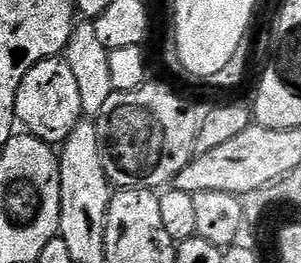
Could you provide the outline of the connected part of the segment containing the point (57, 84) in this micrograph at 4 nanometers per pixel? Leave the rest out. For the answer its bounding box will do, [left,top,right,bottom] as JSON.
[16,58,83,146]

